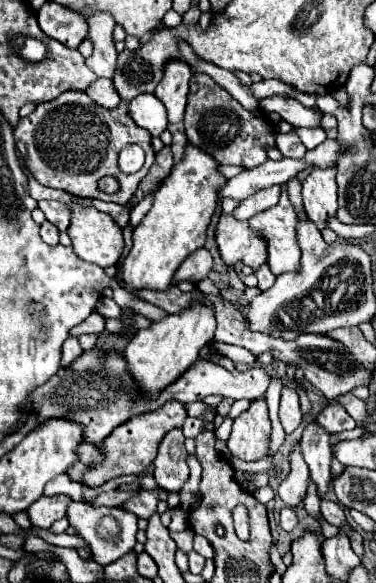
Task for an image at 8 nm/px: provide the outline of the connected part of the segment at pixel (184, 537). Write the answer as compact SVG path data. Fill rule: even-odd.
M187 528L183 532L171 532L171 538L177 542L177 548L183 550L185 554L189 554L193 550L193 536L195 534L191 528Z

